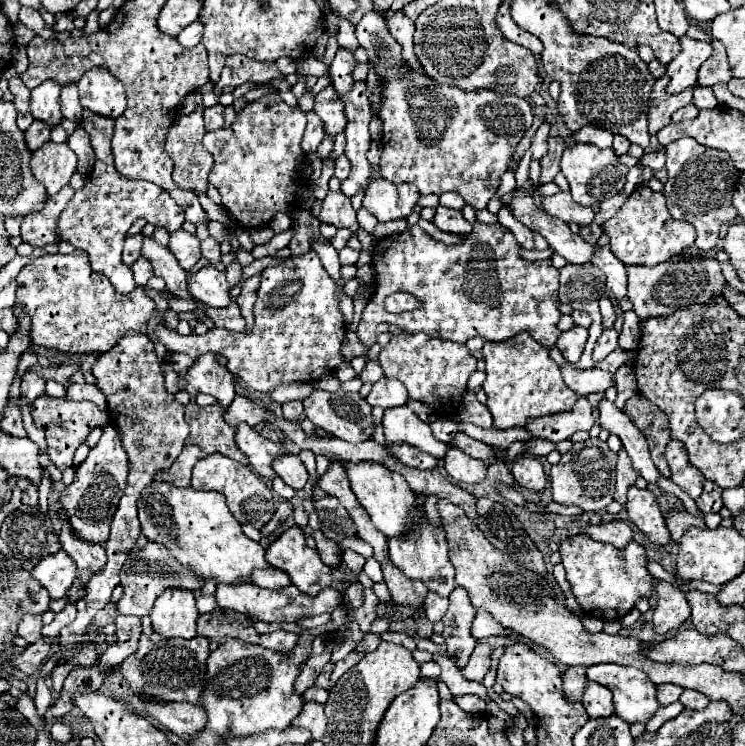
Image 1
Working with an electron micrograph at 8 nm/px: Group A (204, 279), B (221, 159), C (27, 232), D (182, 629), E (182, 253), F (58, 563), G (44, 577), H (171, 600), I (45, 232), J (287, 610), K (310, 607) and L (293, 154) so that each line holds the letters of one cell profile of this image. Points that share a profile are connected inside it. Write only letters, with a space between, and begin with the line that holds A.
A
B L
C I
D H
E
F G
J K

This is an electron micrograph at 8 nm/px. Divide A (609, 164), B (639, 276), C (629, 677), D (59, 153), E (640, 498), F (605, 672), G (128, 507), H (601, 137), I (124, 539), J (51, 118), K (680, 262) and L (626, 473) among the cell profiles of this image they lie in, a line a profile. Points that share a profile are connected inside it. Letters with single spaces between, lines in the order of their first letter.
A
B K
C F
D
E
G I
H
J
L

